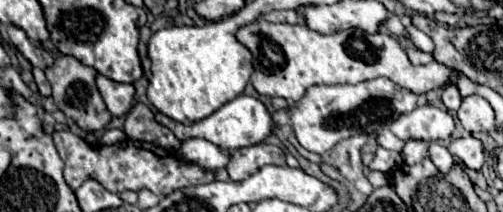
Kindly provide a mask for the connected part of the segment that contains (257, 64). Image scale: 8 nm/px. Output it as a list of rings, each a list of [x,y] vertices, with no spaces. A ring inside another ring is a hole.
[[[254,21],[250,25],[244,25],[238,29],[236,39],[252,53],[252,85],[260,95],[268,97],[282,97],[288,101],[298,101],[310,85],[356,85],[374,77],[388,77],[398,87],[412,91],[414,95],[424,95],[432,89],[444,89],[446,85],[456,85],[452,81],[452,75],[456,73],[448,65],[442,65],[438,61],[432,61],[428,65],[412,65],[406,57],[400,43],[382,31],[368,33],[362,29],[344,29],[332,35],[320,35],[316,31],[310,31],[306,25],[290,25],[290,23],[268,23],[268,21]]]

